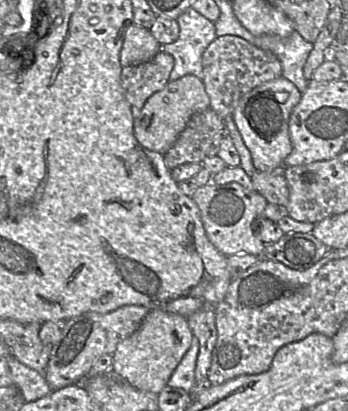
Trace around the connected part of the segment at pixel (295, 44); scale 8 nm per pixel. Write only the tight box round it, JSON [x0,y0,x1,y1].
[280,30,313,93]

